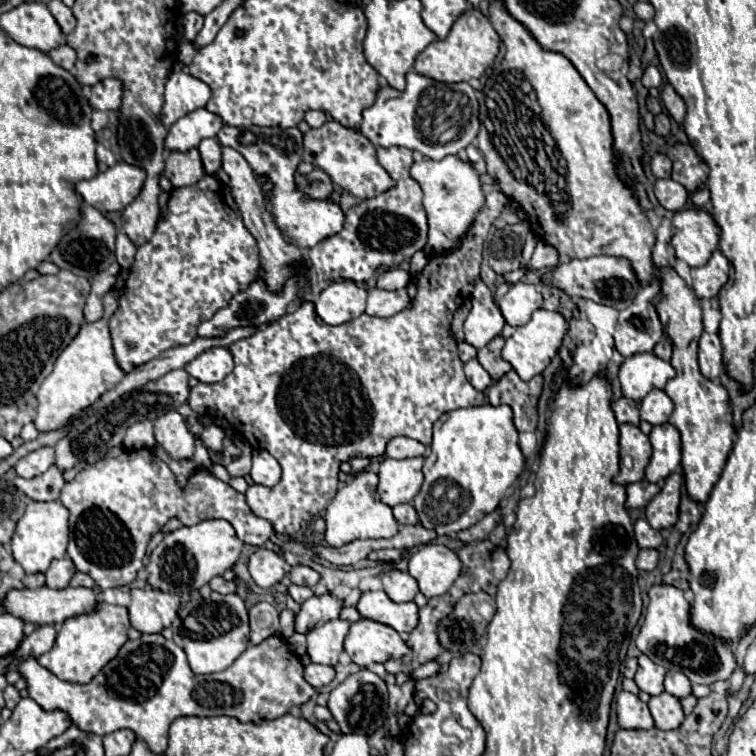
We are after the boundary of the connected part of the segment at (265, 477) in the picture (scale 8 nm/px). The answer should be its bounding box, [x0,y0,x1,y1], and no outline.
[250,450,282,486]

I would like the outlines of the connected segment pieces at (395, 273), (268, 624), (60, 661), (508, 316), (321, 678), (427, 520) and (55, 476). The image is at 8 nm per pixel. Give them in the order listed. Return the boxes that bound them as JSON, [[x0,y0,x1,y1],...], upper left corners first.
[[378,268,410,290],[250,602,278,644],[38,602,130,684],[498,282,543,326],[304,664,336,688],[412,404,524,534],[12,464,64,500]]

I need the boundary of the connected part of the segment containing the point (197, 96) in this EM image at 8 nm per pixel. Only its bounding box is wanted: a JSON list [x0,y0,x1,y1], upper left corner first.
[162,72,210,128]

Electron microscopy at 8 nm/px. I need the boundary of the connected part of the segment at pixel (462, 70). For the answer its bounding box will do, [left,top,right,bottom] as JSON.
[414,10,500,82]

